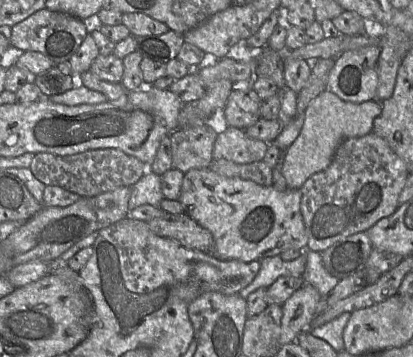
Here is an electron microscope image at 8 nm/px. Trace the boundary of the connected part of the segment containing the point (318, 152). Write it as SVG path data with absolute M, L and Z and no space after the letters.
M328 89L314 98L304 111L304 124L299 136L285 151L282 174L288 188L300 189L312 175L325 170L344 140L372 132L374 119L380 113L381 103L376 99L362 103L348 102Z

